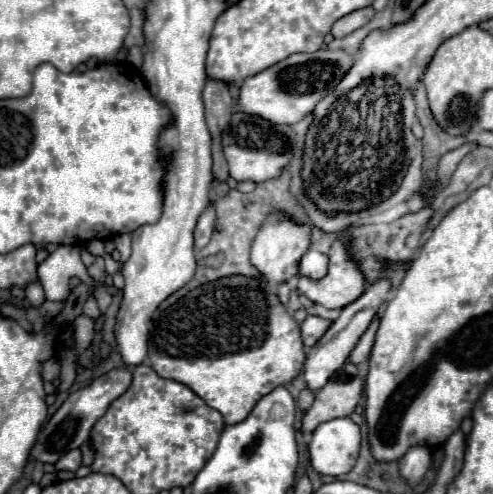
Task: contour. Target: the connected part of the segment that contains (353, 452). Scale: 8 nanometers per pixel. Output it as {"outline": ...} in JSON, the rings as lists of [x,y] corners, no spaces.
{"outline":[[[349,417],[321,423],[311,437],[311,467],[319,475],[339,477],[353,469],[361,447],[361,429]]]}

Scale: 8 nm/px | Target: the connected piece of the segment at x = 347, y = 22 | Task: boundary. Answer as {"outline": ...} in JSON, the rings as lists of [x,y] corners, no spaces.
{"outline":[[[373,7],[357,9],[357,11],[353,11],[353,13],[349,13],[349,15],[341,17],[341,19],[339,19],[339,21],[333,25],[333,29],[331,29],[331,35],[333,35],[335,39],[341,39],[341,37],[345,37],[345,35],[353,33],[355,29],[363,27],[365,23],[369,23],[369,21],[373,19],[373,15],[375,15]]]}

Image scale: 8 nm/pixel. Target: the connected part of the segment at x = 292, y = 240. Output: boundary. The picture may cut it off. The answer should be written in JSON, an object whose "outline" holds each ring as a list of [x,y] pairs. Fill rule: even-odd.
{"outline":[[[273,213],[263,223],[261,231],[257,233],[251,245],[251,263],[265,277],[267,283],[281,285],[299,273],[297,267],[307,249],[309,249],[309,227],[297,225],[281,213]]]}

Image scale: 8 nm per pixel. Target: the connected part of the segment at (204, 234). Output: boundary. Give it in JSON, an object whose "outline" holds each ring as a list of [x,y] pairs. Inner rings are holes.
{"outline":[[[213,203],[207,205],[207,209],[201,213],[199,221],[197,221],[197,229],[195,229],[195,251],[203,249],[211,235],[213,235],[213,229],[215,229],[215,207]]]}

